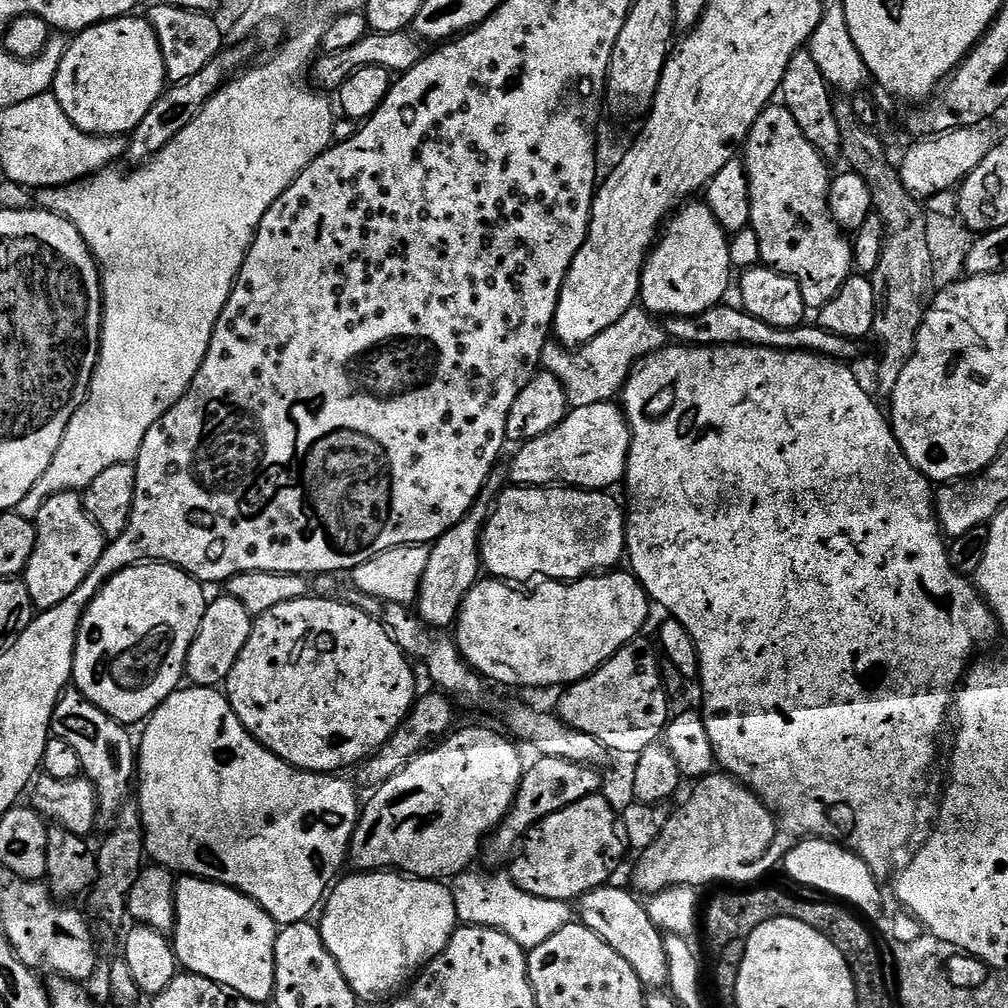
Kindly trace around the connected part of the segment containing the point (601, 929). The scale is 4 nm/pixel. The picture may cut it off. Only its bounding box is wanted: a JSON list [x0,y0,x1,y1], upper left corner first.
[578,887,668,986]

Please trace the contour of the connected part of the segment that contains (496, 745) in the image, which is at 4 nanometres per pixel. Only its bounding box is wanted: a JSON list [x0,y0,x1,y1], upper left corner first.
[350,728,526,882]

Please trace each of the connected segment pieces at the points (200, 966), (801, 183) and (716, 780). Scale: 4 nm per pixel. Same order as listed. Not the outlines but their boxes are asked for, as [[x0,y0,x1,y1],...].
[[174,875,276,1006],[742,106,854,309],[640,774,778,894]]

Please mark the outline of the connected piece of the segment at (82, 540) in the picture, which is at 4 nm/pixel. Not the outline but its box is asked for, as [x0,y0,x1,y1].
[22,492,106,611]

